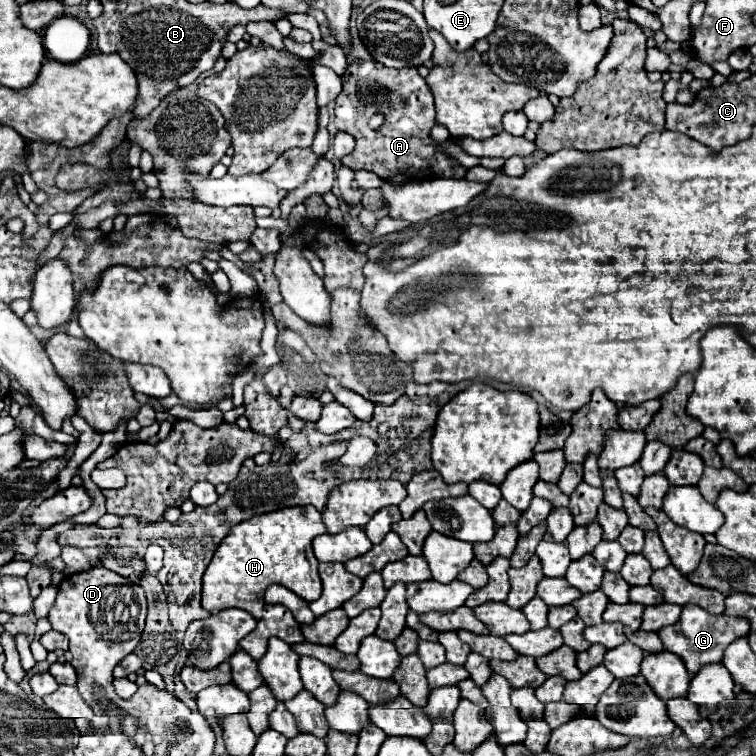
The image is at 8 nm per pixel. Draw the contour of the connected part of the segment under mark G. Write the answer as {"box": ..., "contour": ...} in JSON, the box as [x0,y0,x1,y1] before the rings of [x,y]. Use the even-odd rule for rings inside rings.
{"box":[658,606,750,674],"contour":[[[684,606],[680,620],[676,624],[670,624],[662,630],[658,630],[660,640],[664,642],[664,650],[670,650],[674,654],[678,654],[688,672],[696,674],[700,670],[700,666],[710,664],[710,662],[720,662],[722,654],[726,650],[726,646],[730,642],[734,642],[740,636],[746,636],[750,632],[750,624],[744,618],[734,618],[728,614],[710,614],[708,610],[702,610],[700,606]]]}

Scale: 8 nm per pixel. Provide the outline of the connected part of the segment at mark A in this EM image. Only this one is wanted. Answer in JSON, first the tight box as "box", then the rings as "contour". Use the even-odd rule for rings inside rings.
{"box":[336,60,464,182],"contour":[[[354,60],[342,74],[342,94],[336,98],[336,128],[352,134],[356,138],[356,148],[352,154],[342,158],[342,166],[350,170],[368,170],[378,174],[386,182],[406,182],[424,178],[462,178],[464,168],[438,150],[430,140],[430,130],[434,122],[434,100],[424,78],[418,76],[416,68],[386,68],[374,60]],[[374,114],[384,116],[380,128],[370,128],[368,122]]]}

